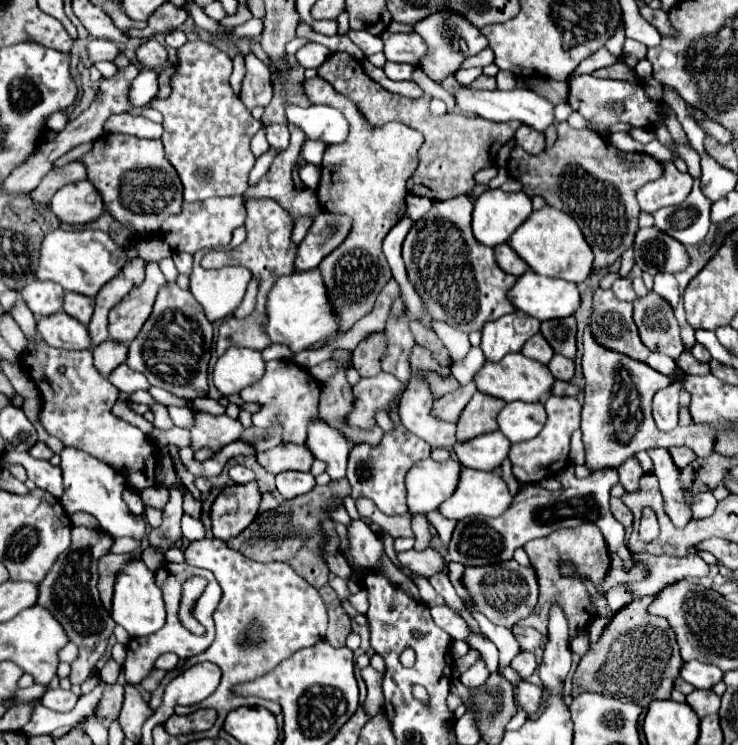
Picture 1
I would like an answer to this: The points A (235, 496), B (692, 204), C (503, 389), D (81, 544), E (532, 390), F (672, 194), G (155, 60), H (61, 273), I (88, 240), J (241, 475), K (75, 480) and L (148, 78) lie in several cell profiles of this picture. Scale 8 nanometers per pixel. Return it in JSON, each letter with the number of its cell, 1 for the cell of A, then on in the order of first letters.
{"A":1,"B":2,"C":3,"D":4,"E":3,"F":5,"G":6,"H":7,"I":7,"J":8,"K":9,"L":10}

